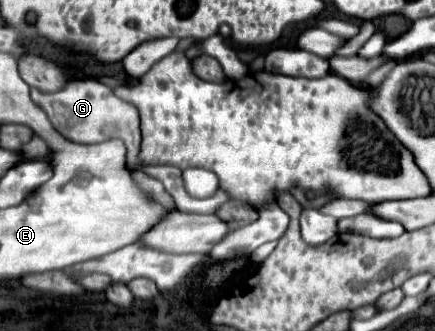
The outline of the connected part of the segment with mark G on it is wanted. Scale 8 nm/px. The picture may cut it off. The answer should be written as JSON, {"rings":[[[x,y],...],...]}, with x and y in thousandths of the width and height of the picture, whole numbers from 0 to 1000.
{"rings":[[[195,239],[195,245],[168,245],[149,269],[131,281],[99,281],[85,263],[71,269],[71,299],[108,341],[113,366],[126,372],[122,384],[159,426],[168,432],[191,432],[191,438],[214,438],[214,432],[237,432],[246,420],[278,420],[292,438],[292,468],[297,468],[297,505],[301,517],[329,517],[329,523],[361,523],[356,541],[366,541],[379,565],[379,577],[393,595],[434,595],[425,577],[425,553],[416,535],[416,511],[407,505],[384,505],[384,498],[333,498],[324,492],[320,468],[320,438],[324,438],[324,402],[320,402],[320,335],[310,317],[287,311],[274,299],[260,269],[228,239]]]}

